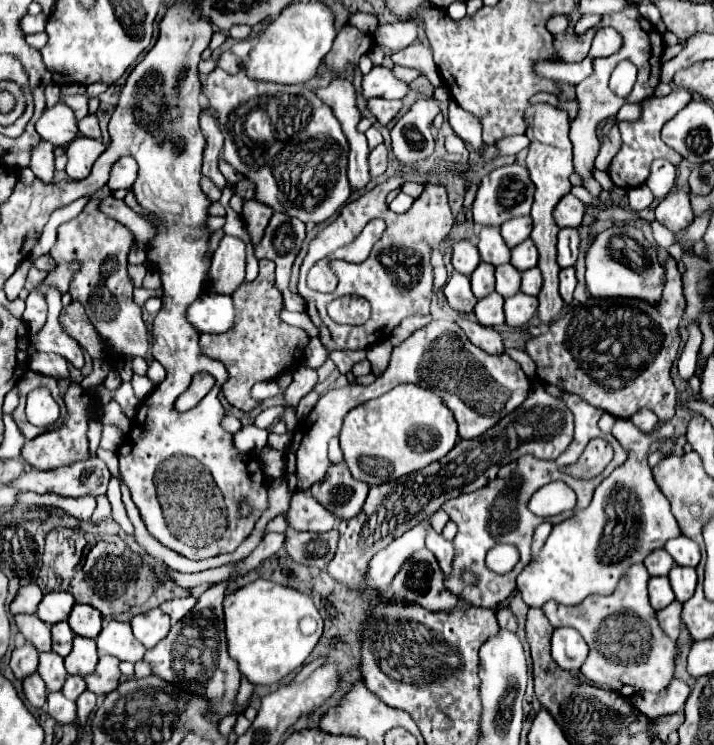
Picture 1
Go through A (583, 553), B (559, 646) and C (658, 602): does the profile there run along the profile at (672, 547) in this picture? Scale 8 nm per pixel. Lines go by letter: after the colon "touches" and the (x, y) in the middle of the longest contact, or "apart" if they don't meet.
A: touches (671, 539)
B: apart
C: apart

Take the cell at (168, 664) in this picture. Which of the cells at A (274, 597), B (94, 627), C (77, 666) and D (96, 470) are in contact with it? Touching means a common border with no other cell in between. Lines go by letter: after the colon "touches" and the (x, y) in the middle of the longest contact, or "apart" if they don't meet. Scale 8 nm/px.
A: touches (226, 638)
B: apart
C: apart
D: apart

